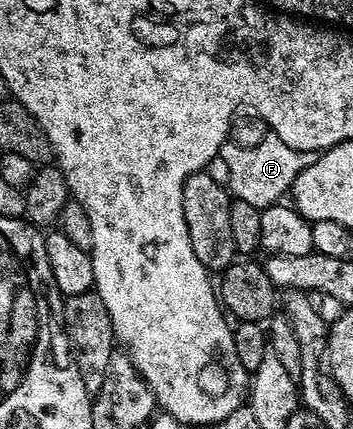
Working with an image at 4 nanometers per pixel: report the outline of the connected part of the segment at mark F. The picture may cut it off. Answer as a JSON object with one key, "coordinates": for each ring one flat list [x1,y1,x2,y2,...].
{"coordinates":[[274,133,253,147,239,147,230,141,223,143,219,153,219,158,224,159,224,167,228,170,226,186,229,192,235,198,261,209,281,202,291,192,298,173,302,173,302,169,306,169,306,165,310,165,316,157,317,152,294,149]]}

